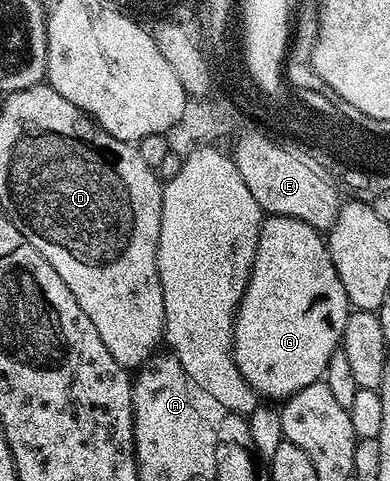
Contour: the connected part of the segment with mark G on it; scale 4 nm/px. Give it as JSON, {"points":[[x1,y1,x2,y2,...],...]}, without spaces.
{"points":[[279,214,267,217,258,237,254,267,246,291,234,314,236,368,240,368,244,380,248,380,250,387,263,399,291,398,300,392,300,388,308,388,308,384,325,375,332,352,339,349,351,309,344,284,340,284,340,276,336,276,325,237,314,227,304,224,304,220]]}

